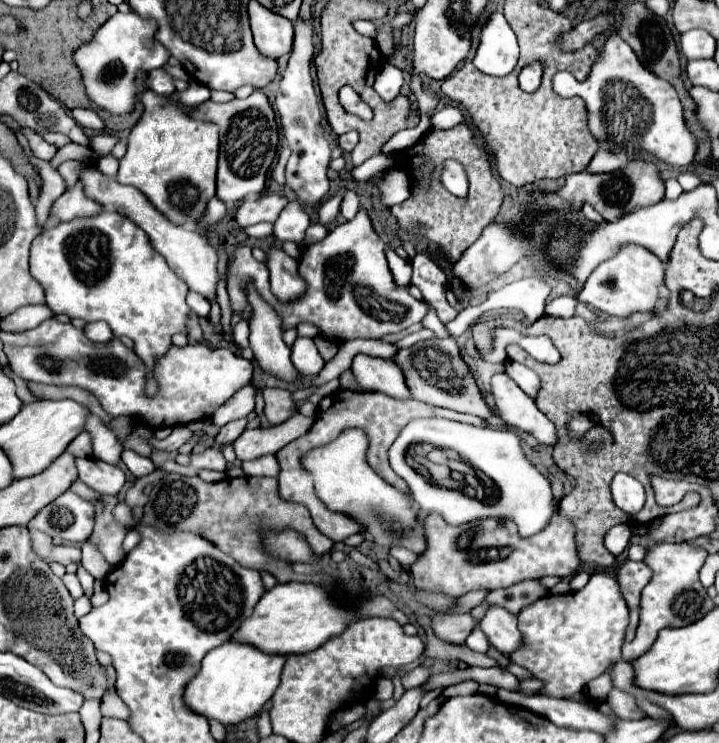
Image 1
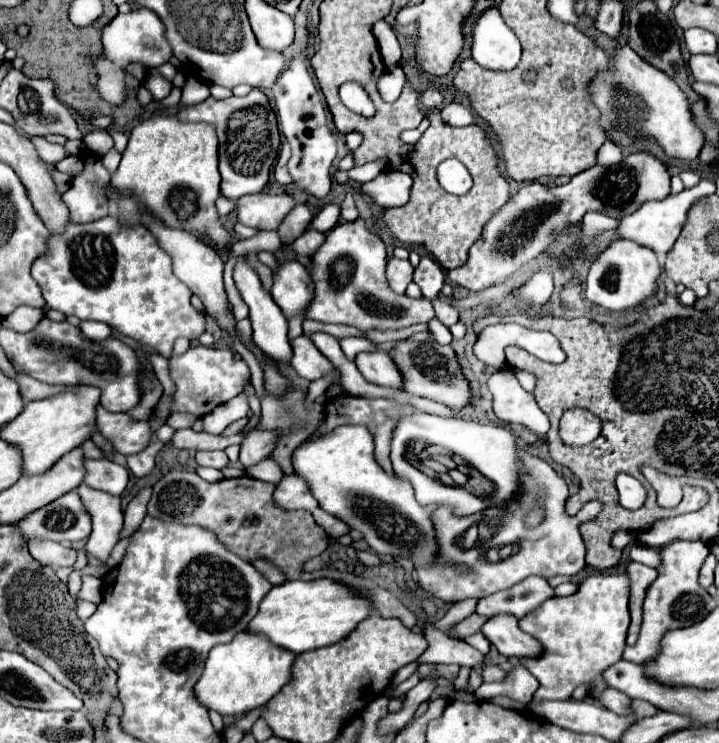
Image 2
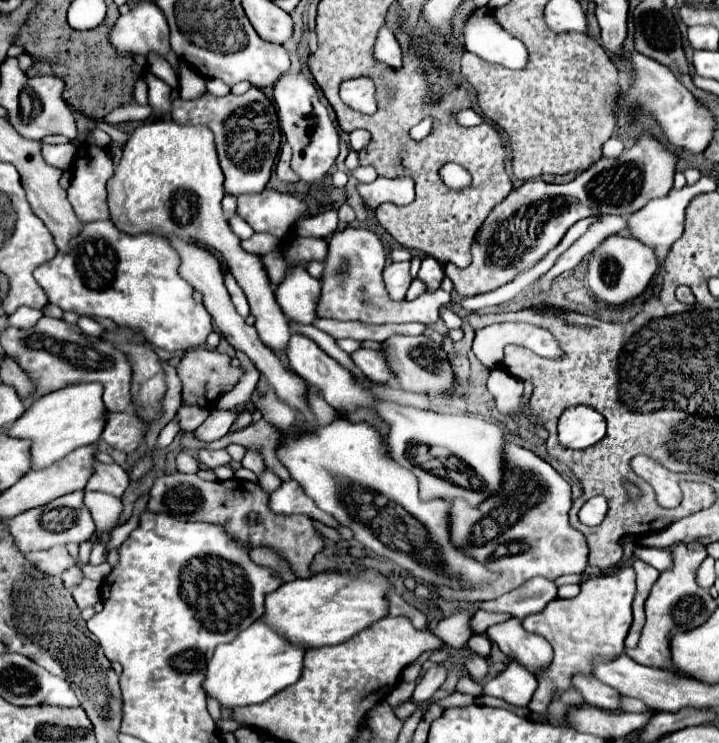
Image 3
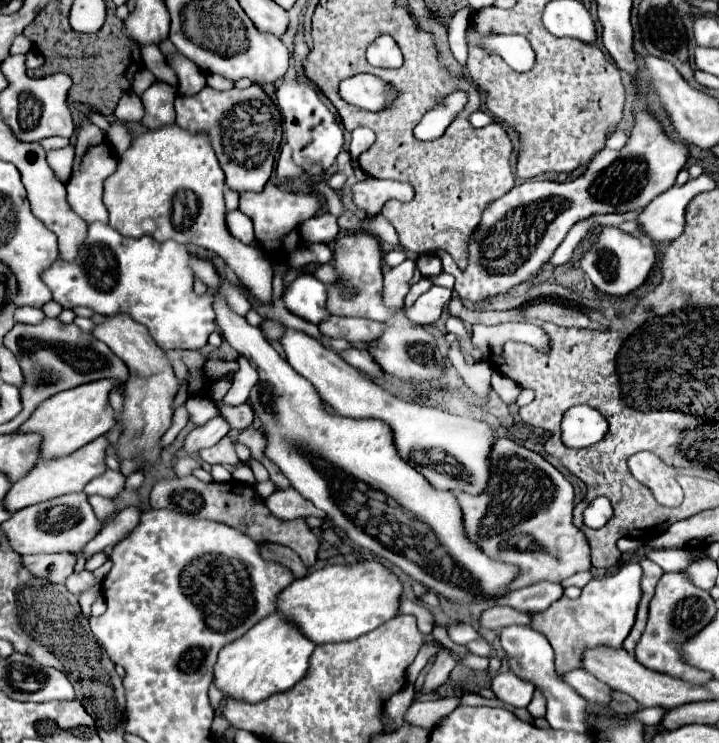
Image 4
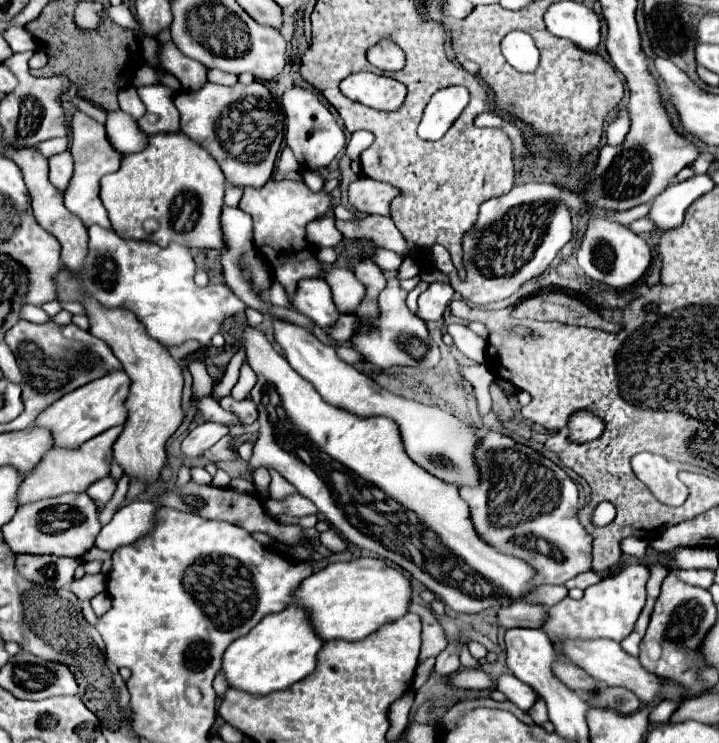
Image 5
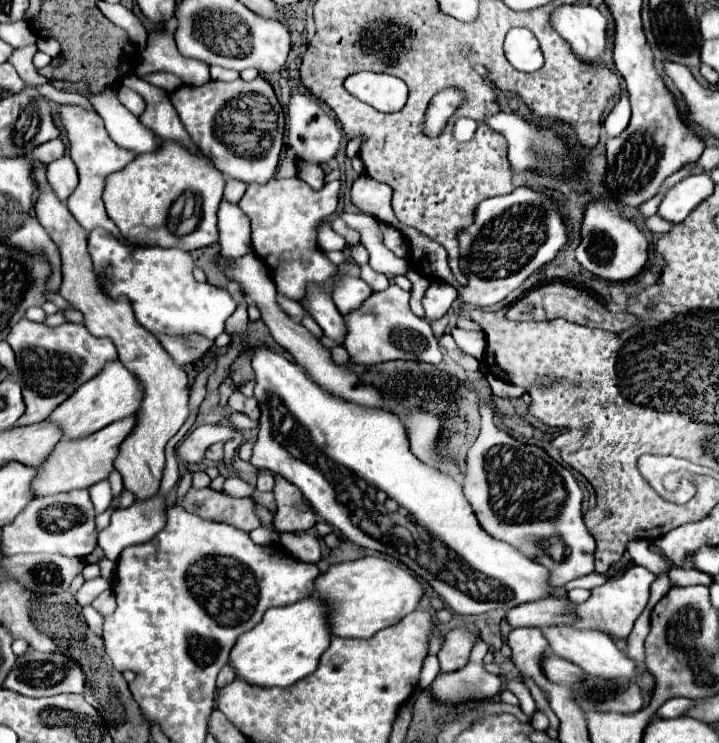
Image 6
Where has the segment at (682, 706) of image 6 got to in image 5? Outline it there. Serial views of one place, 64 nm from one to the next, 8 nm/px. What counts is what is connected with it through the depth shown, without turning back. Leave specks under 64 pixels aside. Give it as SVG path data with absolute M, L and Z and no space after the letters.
M660 702L658 706L654 706L652 710L650 710L650 716L648 716L648 720L652 722L652 724L664 724L664 722L668 722L668 718L672 716L672 712L678 708L678 704L672 704L672 702Z

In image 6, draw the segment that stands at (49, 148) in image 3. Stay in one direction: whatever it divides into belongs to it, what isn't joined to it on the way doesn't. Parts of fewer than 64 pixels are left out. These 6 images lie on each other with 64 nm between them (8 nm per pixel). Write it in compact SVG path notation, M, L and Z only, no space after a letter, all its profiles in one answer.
M64 154L62 158L56 158L52 160L48 166L46 166L46 176L48 176L48 182L50 186L54 188L56 196L66 202L66 198L72 194L72 190L76 188L76 166L72 164L72 158L68 154Z

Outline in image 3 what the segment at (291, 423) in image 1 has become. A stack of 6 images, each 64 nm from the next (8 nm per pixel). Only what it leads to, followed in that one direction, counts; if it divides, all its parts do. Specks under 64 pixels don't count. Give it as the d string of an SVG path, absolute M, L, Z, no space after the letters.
M248 448L246 454L244 454L244 458L242 458L242 466L248 468L248 470L252 470L254 474L260 474L262 468L264 468L264 460L262 460L260 450L256 450L256 448Z

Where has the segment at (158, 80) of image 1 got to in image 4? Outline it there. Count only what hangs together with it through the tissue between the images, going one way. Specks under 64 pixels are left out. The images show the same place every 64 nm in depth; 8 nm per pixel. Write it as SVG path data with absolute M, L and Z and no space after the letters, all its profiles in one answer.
M154 82L142 96L146 116L142 118L142 124L146 128L158 128L164 124L174 124L174 98L176 88L166 82Z

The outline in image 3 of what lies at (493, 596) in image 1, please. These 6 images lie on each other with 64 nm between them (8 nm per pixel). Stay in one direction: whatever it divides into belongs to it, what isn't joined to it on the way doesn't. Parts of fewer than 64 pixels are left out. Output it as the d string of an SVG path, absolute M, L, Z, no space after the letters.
M532 578L528 580L520 590L512 590L508 594L502 594L494 600L482 602L480 610L486 612L500 612L500 614L510 614L518 620L526 618L528 614L540 612L550 600L556 598L556 584L546 580L546 578Z

